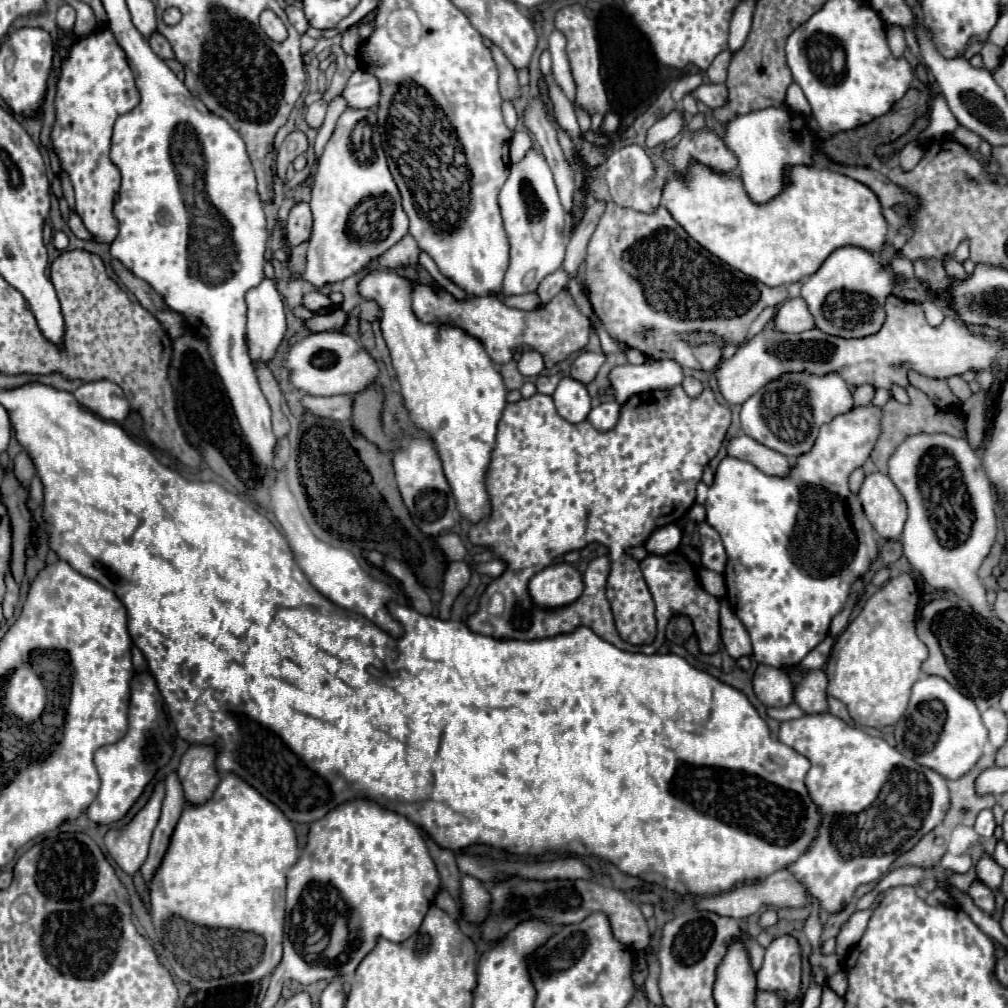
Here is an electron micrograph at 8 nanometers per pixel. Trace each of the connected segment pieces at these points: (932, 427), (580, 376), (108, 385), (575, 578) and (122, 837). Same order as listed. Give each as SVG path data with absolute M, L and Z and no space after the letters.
M907 386L905 388L907 394L909 394L909 404L899 404L895 402L893 398L883 406L883 420L881 420L881 426L883 426L883 432L881 432L881 438L877 440L877 446L871 454L871 460L875 462L875 466L879 468L879 472L887 474L887 460L891 456L891 452L895 452L895 448L907 440L909 436L913 434L921 434L921 432L927 432L927 434L951 434L951 436L963 436L967 438L965 434L965 416L959 414L961 408L955 408L955 412L943 412L939 408L935 408L935 404L931 404L929 396L925 392L919 392L919 388L915 386Z
M581 352L581 354L575 358L569 376L571 376L573 380L579 380L581 384L589 384L589 382L591 382L591 372L593 372L593 370L597 372L597 368L601 366L599 362L595 362L595 356L597 356L597 354L593 354L593 352Z
M111 380L87 382L75 390L75 398L81 406L113 422L123 422L129 414L129 402L121 394L123 390Z
M553 562L531 578L529 592L539 606L565 606L581 596L583 576L567 562Z
M159 780L153 788L149 802L133 816L133 820L119 830L109 830L105 834L107 852L127 874L135 874L147 858L151 832L159 822L163 796L165 780Z

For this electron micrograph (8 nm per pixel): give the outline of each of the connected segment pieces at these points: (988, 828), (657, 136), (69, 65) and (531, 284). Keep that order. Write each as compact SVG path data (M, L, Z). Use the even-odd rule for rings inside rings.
M981 810L977 820L975 820L975 830L979 836L993 836L993 830L995 830L995 820L993 820L993 814L991 810Z
M673 110L667 116L659 118L649 128L647 138L645 138L645 144L647 144L647 148L655 148L657 144L663 144L663 142L669 142L671 138L675 138L683 128L685 128L683 114L679 110Z
M99 26L69 48L61 60L61 74L57 78L55 124L49 140L61 168L73 184L77 214L97 242L113 242L119 230L113 216L113 200L119 190L121 174L109 160L109 144L115 120L131 112L137 104L139 90L135 88L135 76L123 48L119 48L119 42L107 26Z
M531 148L519 162L511 164L509 178L499 192L499 208L511 242L511 266L505 274L503 294L509 296L509 294L535 292L545 276L561 268L565 256L565 236L563 236L565 210L559 202L551 168L547 166L543 154L537 148ZM523 182L531 184L537 202L527 204L527 200L521 194ZM529 208L541 208L541 214L529 214Z

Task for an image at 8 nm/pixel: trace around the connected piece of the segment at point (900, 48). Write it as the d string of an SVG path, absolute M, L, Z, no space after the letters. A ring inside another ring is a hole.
M896 25L889 26L887 29L887 39L888 39L888 44L889 47L891 48L891 52L893 56L896 58L899 58L900 56L903 55L904 51L906 50L905 47L906 41L903 40L905 39L904 34L902 31L902 28Z

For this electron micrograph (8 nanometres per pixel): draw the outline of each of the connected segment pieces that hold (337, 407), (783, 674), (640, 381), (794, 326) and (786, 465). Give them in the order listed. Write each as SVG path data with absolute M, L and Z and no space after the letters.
M305 396L303 408L315 416L331 418L331 420L351 420L351 396Z
M759 664L753 676L753 690L765 706L789 706L793 702L795 688L791 688L791 676L785 668L773 668Z
M655 360L641 366L619 366L609 374L619 404L625 404L633 394L671 390L683 382L683 368L675 360Z
M801 296L785 300L775 314L775 328L779 332L807 332L815 328L815 318L811 316L805 300Z
M739 434L729 440L727 444L727 454L745 462L755 464L759 470L771 476L785 476L791 468L791 462L787 462L787 456L759 444L747 434Z

